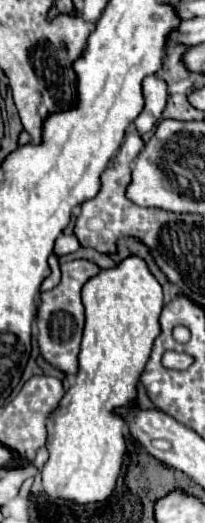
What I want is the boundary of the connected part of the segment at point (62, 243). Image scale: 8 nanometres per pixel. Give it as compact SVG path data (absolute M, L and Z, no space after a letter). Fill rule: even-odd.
M60 235L56 239L54 253L56 253L56 257L64 257L68 253L74 253L78 247L80 247L80 243L78 243L78 239L74 235Z

